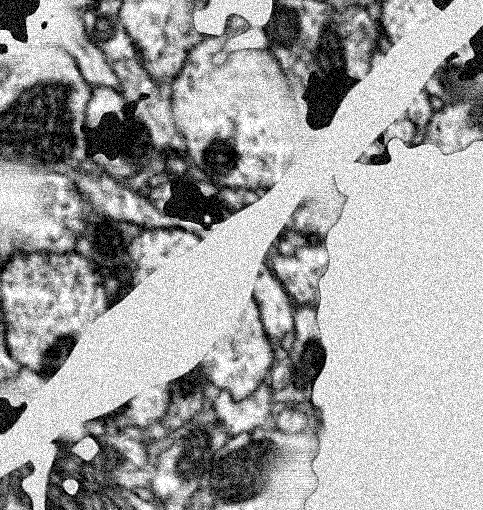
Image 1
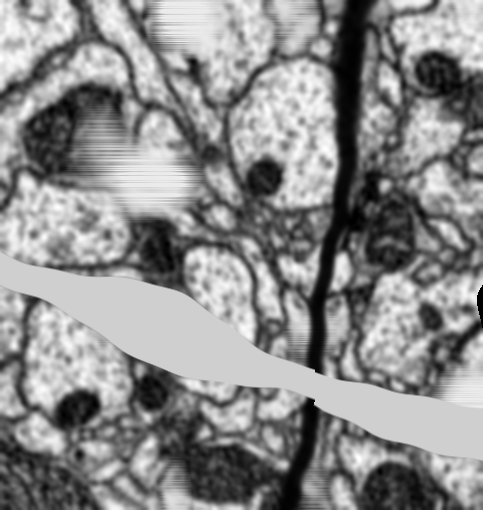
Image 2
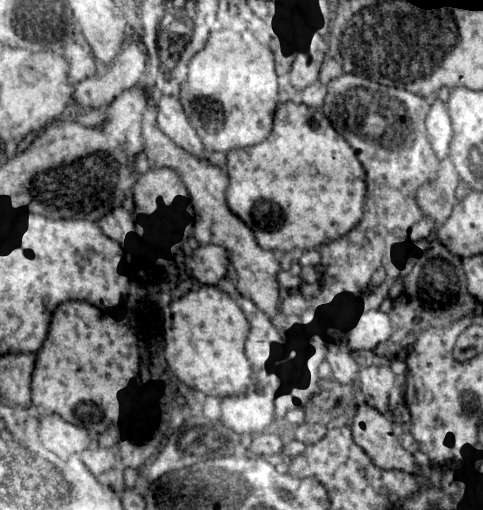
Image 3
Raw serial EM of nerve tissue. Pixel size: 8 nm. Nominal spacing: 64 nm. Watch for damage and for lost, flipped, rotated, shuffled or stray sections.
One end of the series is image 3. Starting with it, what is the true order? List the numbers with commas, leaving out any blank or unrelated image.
3, 2, 1

